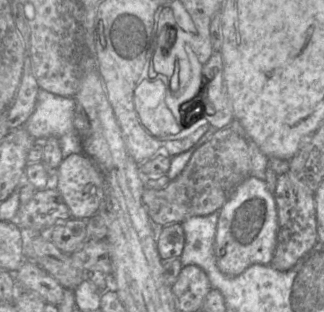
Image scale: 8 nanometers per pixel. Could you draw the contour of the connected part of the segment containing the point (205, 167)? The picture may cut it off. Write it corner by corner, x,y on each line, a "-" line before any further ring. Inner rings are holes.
236,120
216,130
211,138
192,154
182,172
163,189
145,188
142,201
155,227
182,223
192,216
205,216
219,211
231,191
250,175
251,159
247,135

